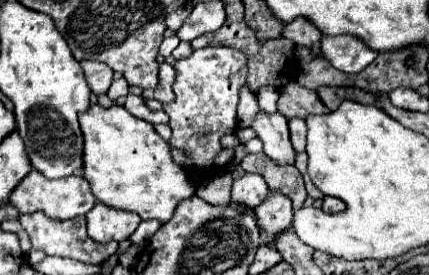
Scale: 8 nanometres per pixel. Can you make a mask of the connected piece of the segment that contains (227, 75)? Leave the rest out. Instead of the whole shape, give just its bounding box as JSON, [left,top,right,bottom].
[164,45,246,175]

